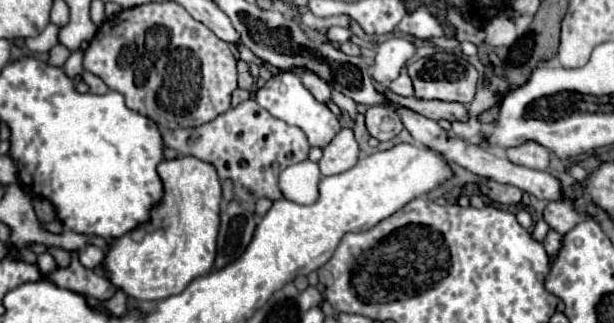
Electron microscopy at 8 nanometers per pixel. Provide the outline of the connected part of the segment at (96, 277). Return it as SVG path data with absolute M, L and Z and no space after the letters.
M74 252L74 258L68 268L58 268L48 278L62 288L80 292L84 296L92 296L100 302L112 298L112 294L116 292L116 288L100 272L82 266L82 262L78 260L78 252Z

